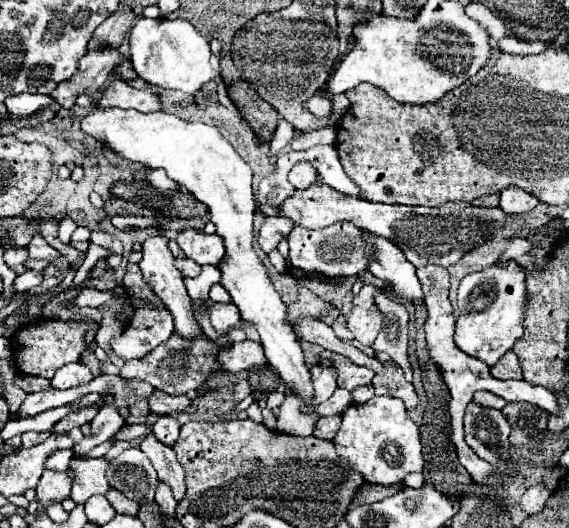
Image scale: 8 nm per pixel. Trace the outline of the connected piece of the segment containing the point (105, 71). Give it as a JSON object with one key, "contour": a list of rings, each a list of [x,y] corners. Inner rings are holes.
{"contour":[[[100,46],[96,50],[90,50],[80,60],[80,72],[76,76],[72,76],[72,80],[58,84],[52,98],[56,98],[56,102],[64,108],[72,108],[74,100],[80,94],[96,96],[100,92],[100,88],[106,84],[108,74],[114,70],[118,58],[120,58],[118,48]]]}

